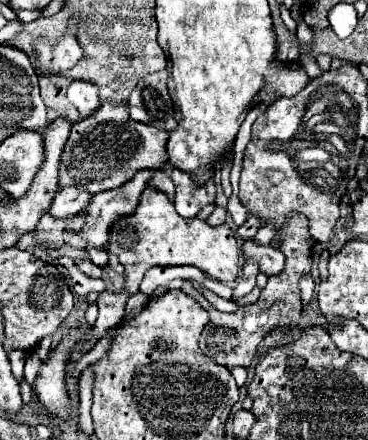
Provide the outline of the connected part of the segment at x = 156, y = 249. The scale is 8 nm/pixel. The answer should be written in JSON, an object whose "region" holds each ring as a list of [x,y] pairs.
{"region":[[[146,189],[142,193],[140,205],[134,215],[122,217],[110,231],[110,253],[116,253],[120,257],[120,263],[124,265],[124,291],[107,295],[107,291],[99,294],[97,299],[98,319],[82,347],[82,353],[92,351],[92,347],[108,333],[108,329],[116,327],[120,319],[124,317],[126,301],[138,293],[140,281],[144,273],[150,267],[170,267],[170,265],[194,265],[202,269],[206,275],[210,275],[216,281],[232,283],[238,279],[240,273],[240,253],[238,253],[238,241],[230,227],[224,223],[222,227],[210,227],[200,219],[182,219],[174,203],[168,201],[168,197],[160,191]]]}

